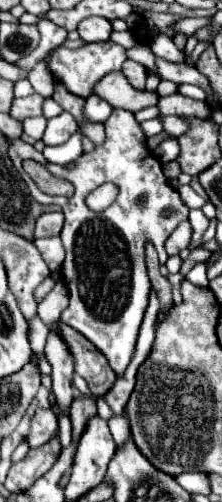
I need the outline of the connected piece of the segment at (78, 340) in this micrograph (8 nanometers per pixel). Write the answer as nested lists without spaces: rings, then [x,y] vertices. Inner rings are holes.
[[[59,322],[59,330],[75,358],[75,372],[87,380],[95,398],[103,398],[117,380],[105,356],[101,356],[101,352],[97,352],[97,348],[93,348],[93,344],[89,344],[79,332],[73,332],[73,328]]]

